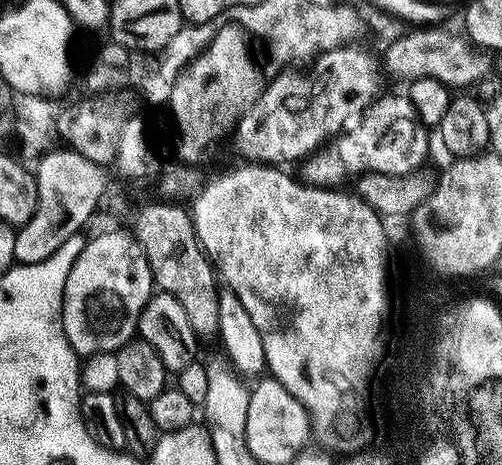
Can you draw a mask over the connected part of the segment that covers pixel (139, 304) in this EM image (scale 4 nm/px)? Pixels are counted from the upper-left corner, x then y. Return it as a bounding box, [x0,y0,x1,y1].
[64,228,154,359]

